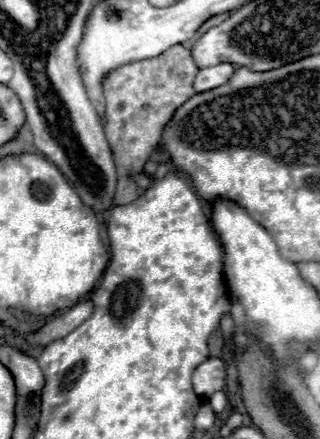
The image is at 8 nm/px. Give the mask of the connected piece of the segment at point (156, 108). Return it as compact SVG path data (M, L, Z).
M174 45L168 51L160 53L158 57L118 67L104 81L104 97L106 97L104 131L112 147L118 169L118 189L114 195L116 205L132 203L138 197L138 187L134 181L130 181L130 175L142 173L142 165L148 161L150 153L158 147L162 129L170 121L172 113L196 93L192 87L196 71L198 67L194 65L190 49L186 49L184 45Z

